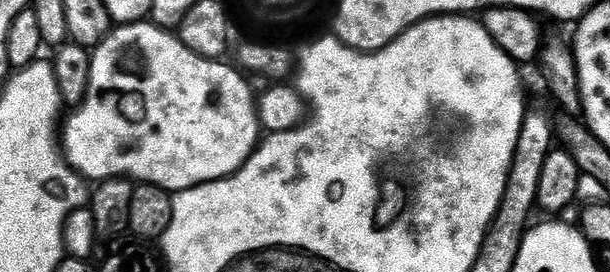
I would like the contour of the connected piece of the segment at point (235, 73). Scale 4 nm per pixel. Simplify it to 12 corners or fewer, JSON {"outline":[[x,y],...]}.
{"outline":[[152,21],[92,51],[86,180],[170,192],[259,145],[246,75]]}

